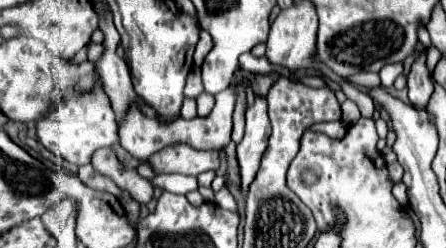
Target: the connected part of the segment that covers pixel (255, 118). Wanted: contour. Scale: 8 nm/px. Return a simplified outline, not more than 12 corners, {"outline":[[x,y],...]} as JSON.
{"outline":[[253,94],[237,144],[247,192],[271,134],[267,98]]}

